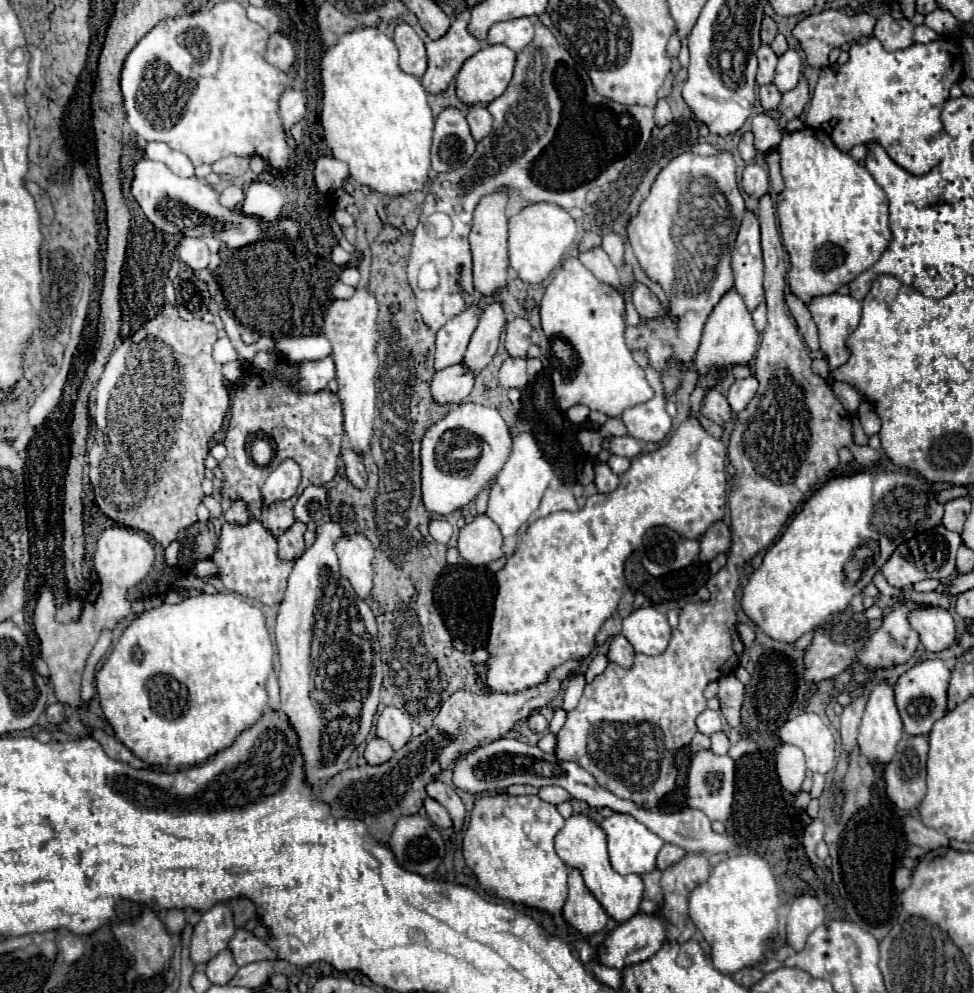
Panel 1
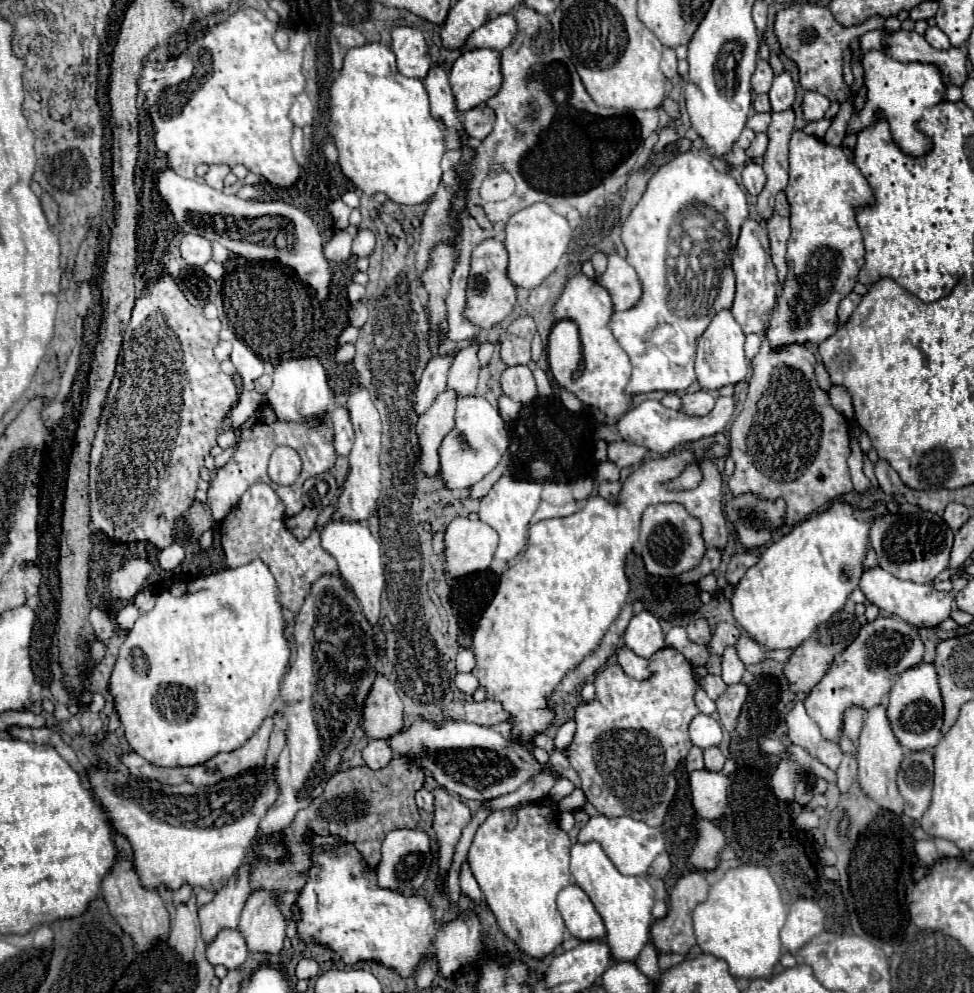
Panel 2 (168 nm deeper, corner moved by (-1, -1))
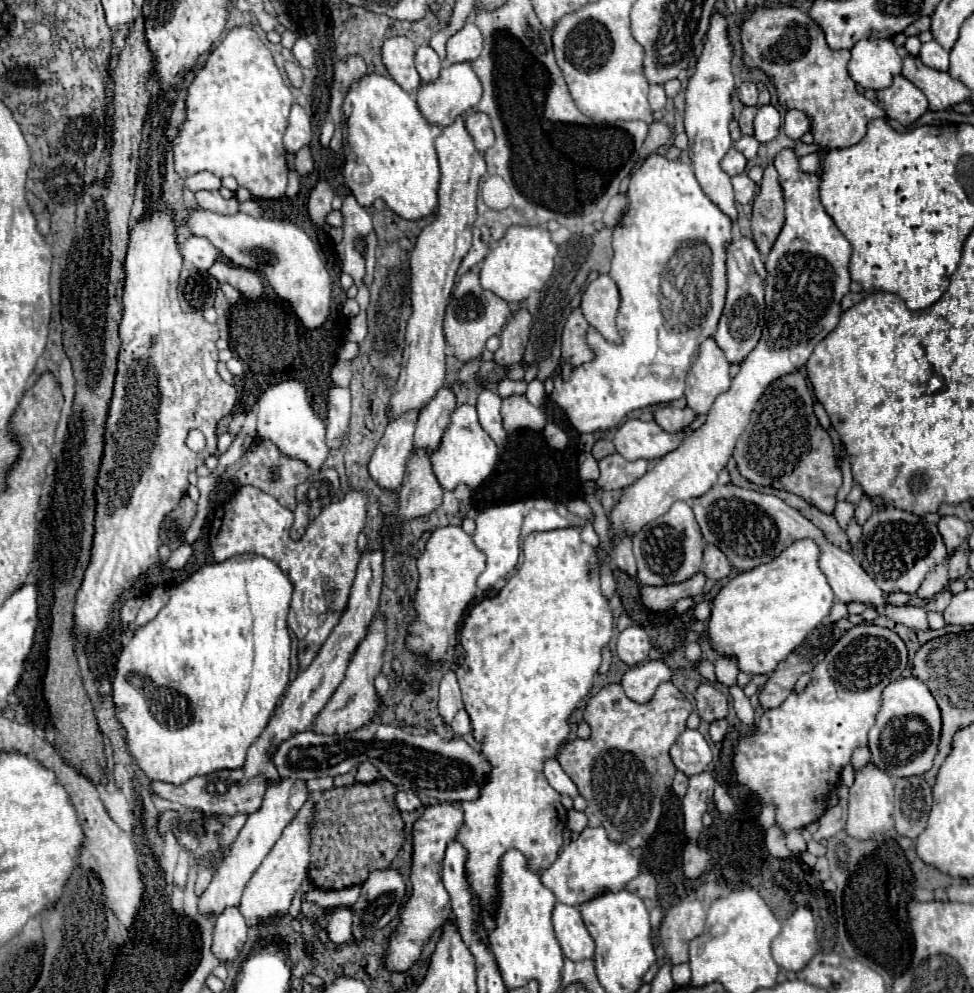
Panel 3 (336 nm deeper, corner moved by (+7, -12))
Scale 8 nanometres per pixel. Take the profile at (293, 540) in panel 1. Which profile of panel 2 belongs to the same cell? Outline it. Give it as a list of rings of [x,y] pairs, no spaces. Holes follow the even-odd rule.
[[[304,507],[298,515],[292,515],[286,521],[286,525],[290,527],[290,531],[294,533],[296,539],[306,539],[316,525],[316,515],[318,515],[318,511],[314,507]]]

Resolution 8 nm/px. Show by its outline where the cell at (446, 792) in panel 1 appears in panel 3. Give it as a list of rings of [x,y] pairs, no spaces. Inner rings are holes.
[[[454,804],[428,806],[424,814],[414,822],[414,828],[412,828],[414,854],[412,854],[412,872],[410,872],[412,898],[404,906],[398,932],[390,938],[388,954],[384,962],[388,970],[396,970],[396,972],[410,970],[412,964],[420,958],[420,952],[428,944],[432,932],[446,918],[452,916],[450,896],[442,884],[442,862],[444,862],[446,846],[458,838],[458,830],[462,828],[462,822],[464,822],[464,814]]]

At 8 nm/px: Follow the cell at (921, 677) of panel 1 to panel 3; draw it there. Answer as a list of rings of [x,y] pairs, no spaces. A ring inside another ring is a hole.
[[[906,676],[888,684],[882,692],[882,708],[876,716],[876,724],[868,734],[872,762],[892,778],[922,776],[930,770],[936,756],[940,726],[940,708],[924,682],[914,676]]]

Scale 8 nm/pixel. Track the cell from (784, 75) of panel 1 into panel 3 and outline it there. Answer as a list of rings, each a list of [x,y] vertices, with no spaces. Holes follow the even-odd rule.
[[[772,104],[760,106],[758,114],[754,118],[754,138],[758,142],[768,142],[778,136],[780,128],[780,114]]]

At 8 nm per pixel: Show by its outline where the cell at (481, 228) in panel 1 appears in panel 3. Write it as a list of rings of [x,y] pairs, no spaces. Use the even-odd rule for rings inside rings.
[[[468,272],[460,278],[458,286],[452,292],[450,304],[446,308],[444,332],[450,346],[454,346],[454,354],[458,360],[472,360],[484,352],[484,344],[490,336],[500,334],[506,320],[510,316],[508,302],[498,298],[494,292],[488,292],[480,286],[480,278],[474,272]]]

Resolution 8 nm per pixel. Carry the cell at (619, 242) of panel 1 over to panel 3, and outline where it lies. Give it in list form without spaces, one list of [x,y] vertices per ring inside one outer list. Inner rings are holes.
[[[600,274],[594,282],[588,284],[588,290],[582,294],[582,312],[584,318],[594,326],[608,342],[618,344],[620,336],[614,326],[614,318],[620,306],[620,294],[616,282],[608,274]]]

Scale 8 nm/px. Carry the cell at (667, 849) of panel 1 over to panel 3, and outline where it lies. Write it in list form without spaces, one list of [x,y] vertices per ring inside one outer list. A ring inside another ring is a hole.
[[[650,872],[638,874],[634,880],[628,882],[626,890],[638,894],[640,898],[656,898],[656,878]]]

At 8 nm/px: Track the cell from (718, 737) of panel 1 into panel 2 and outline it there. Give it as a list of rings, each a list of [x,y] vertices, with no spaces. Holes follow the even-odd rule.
[[[710,747],[704,751],[704,769],[706,771],[722,771],[726,757],[718,747]]]

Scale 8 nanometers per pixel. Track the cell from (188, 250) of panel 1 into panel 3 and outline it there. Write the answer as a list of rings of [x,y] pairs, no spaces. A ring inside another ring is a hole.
[[[190,236],[182,246],[182,256],[188,264],[192,264],[196,270],[204,272],[208,270],[220,256],[220,252],[206,240],[206,238],[198,238],[198,236]]]

